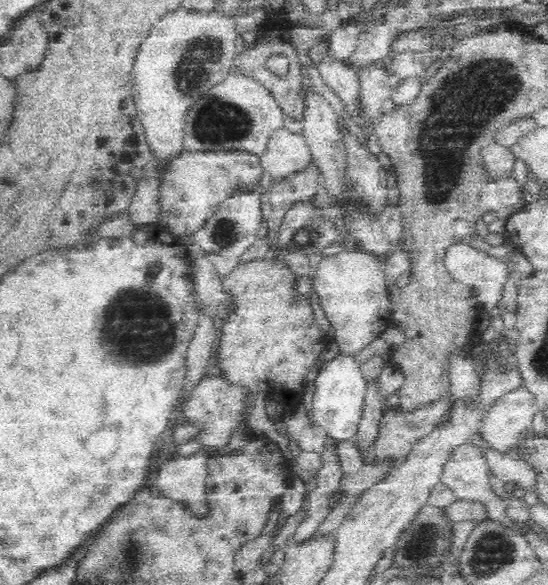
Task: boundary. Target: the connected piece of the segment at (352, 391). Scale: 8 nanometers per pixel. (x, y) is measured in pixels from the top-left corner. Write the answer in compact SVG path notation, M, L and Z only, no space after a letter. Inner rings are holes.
M339 353L333 359L327 361L326 365L318 371L317 377L314 379L314 396L312 397L312 415L314 422L324 431L328 436L340 441L353 441L358 429L358 423L362 417L363 401L366 397L366 378L364 378L361 364L354 359L352 353Z

